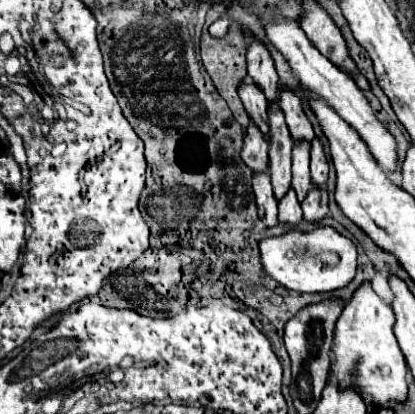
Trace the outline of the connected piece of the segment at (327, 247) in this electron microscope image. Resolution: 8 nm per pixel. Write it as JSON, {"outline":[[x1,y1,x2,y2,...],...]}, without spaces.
{"outline":[[315,226,309,232,293,228,281,236,263,238,259,242,259,252,261,252,263,270,285,288,299,292,339,290,353,280,357,268,355,244,331,226]]}

